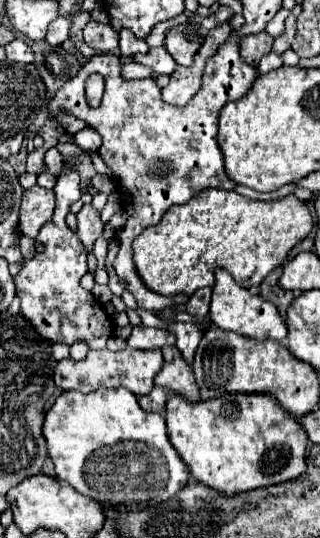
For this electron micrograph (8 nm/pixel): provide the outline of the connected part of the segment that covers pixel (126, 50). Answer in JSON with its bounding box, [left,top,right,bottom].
[119,30,149,58]

